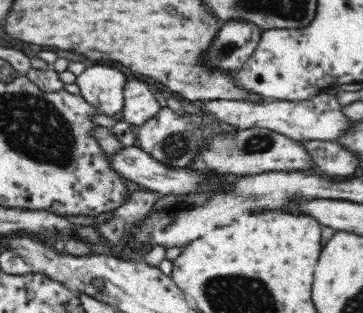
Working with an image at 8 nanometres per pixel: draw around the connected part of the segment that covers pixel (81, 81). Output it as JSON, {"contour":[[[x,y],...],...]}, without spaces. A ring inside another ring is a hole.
{"contour":[[[97,64],[85,68],[76,77],[74,83],[79,88],[81,98],[85,99],[85,103],[91,104],[95,108],[95,114],[115,116],[123,107],[123,85],[130,78],[123,70],[117,69],[115,66]]]}

